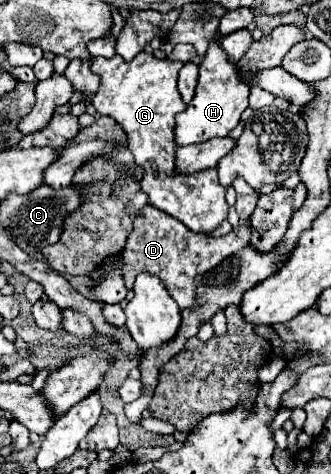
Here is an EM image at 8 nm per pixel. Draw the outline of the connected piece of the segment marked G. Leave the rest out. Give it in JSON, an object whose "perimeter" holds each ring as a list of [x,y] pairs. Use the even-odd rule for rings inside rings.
{"perimeter":[[[140,53],[132,61],[120,59],[120,55],[114,55],[108,61],[94,59],[92,73],[100,77],[100,89],[92,97],[92,105],[100,115],[112,117],[124,129],[128,149],[134,153],[136,165],[144,169],[140,187],[144,193],[148,193],[150,203],[182,221],[188,229],[196,233],[208,233],[226,219],[226,189],[218,183],[216,169],[194,175],[176,173],[178,145],[174,141],[174,117],[186,107],[176,89],[176,77],[180,69],[180,61],[156,59],[148,53]],[[150,163],[156,165],[156,173]]]}

